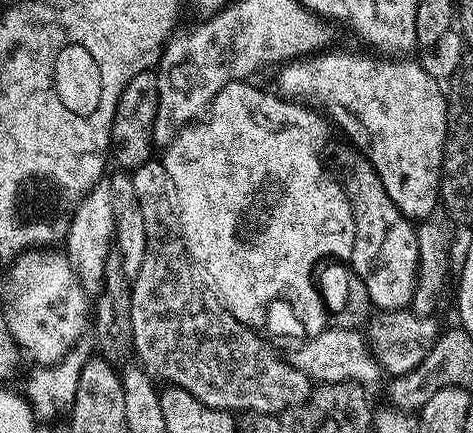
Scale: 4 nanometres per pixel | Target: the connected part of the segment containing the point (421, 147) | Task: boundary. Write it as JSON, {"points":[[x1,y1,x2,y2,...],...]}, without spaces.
{"points":[[321,51,289,60,279,70,280,78,275,86,279,96,311,103,323,110,334,125,336,120,337,127,354,144,360,145,359,152,366,155,366,160,382,179,382,187,386,187,386,195,394,199,394,207,413,223,429,220,441,204,440,172,448,138,448,97,445,90,444,93,440,90,441,82,431,77,419,60,391,61,388,57,371,57,368,53,332,52]]}

